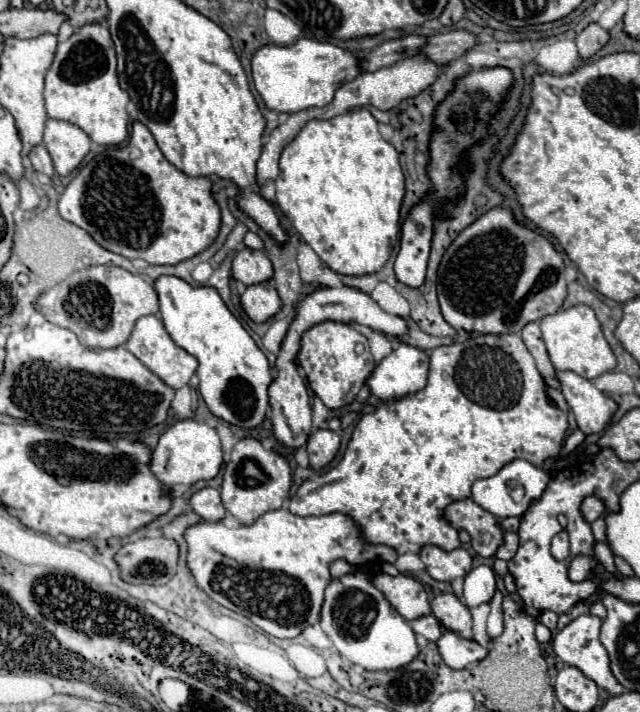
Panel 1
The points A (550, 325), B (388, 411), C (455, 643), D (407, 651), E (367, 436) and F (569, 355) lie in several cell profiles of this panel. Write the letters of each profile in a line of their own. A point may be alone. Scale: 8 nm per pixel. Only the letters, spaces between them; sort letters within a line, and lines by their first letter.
A F
B E
C
D

